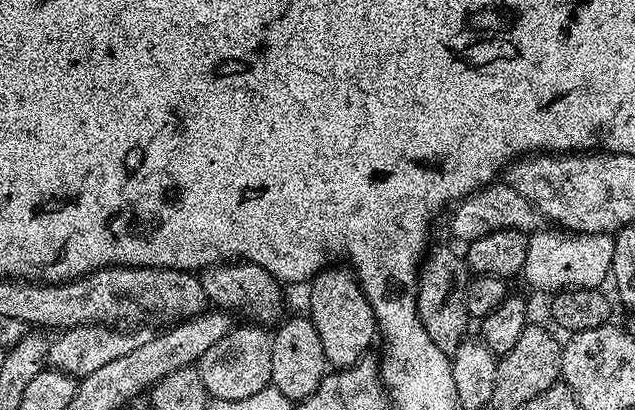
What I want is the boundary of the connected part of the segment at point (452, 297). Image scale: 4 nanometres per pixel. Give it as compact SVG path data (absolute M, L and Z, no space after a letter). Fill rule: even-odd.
M439 248L430 253L424 259L419 273L419 321L425 326L429 338L441 346L441 350L448 354L454 354L457 346L468 335L467 323L469 317L465 298L467 297L467 286L469 283L469 269L467 261L462 255L450 252L447 248Z

